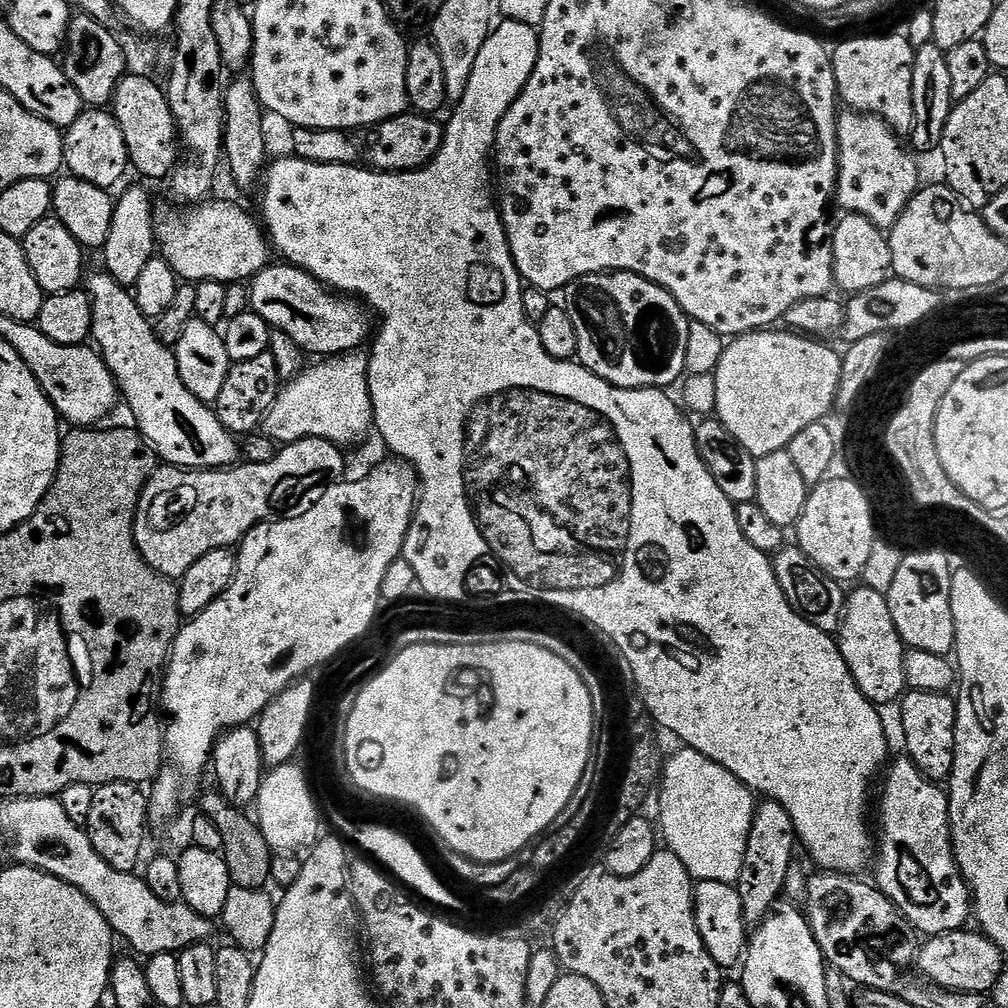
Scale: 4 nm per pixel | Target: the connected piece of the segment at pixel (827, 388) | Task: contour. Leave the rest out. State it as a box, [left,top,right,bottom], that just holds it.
[715,330,842,457]

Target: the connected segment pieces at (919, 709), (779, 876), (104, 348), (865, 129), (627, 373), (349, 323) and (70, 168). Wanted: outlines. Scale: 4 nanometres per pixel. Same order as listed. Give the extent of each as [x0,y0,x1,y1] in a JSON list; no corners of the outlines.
[[899,691,956,781],[734,799,797,925],[86,270,242,470],[835,110,921,230],[562,272,690,390],[248,262,371,358],[64,110,130,190]]

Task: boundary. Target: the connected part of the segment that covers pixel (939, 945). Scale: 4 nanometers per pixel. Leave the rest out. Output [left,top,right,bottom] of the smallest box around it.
[914,930,1006,994]

